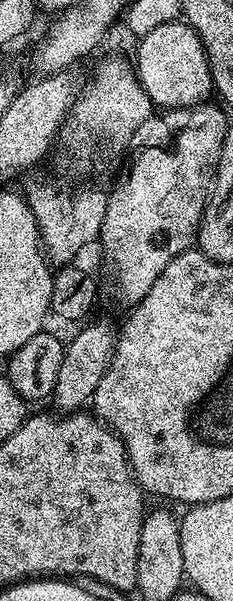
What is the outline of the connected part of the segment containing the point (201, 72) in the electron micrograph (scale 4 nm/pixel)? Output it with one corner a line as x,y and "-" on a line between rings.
180,19
170,23
162,23
162,27
154,27
154,31
150,31
150,35
139,38
137,45
140,46
136,49
136,57
134,56
136,78
142,83
153,106
164,111
189,109
192,105
205,104
213,96
212,71
208,66
208,56
200,41
200,36
192,30
191,25

